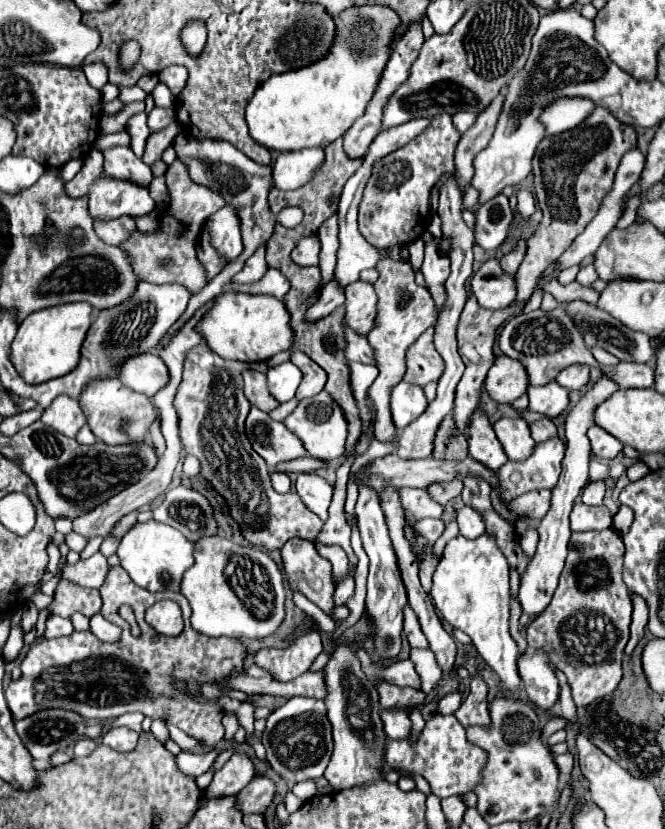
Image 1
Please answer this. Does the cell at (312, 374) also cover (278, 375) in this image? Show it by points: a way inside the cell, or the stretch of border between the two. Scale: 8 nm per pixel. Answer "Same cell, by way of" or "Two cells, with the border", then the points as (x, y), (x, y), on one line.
Two cells, with the border (290, 361), (293, 362), (295, 366), (298, 366), (302, 372), (302, 382), (301, 384), (299, 384), (299, 387), (297, 388), (295, 397)

